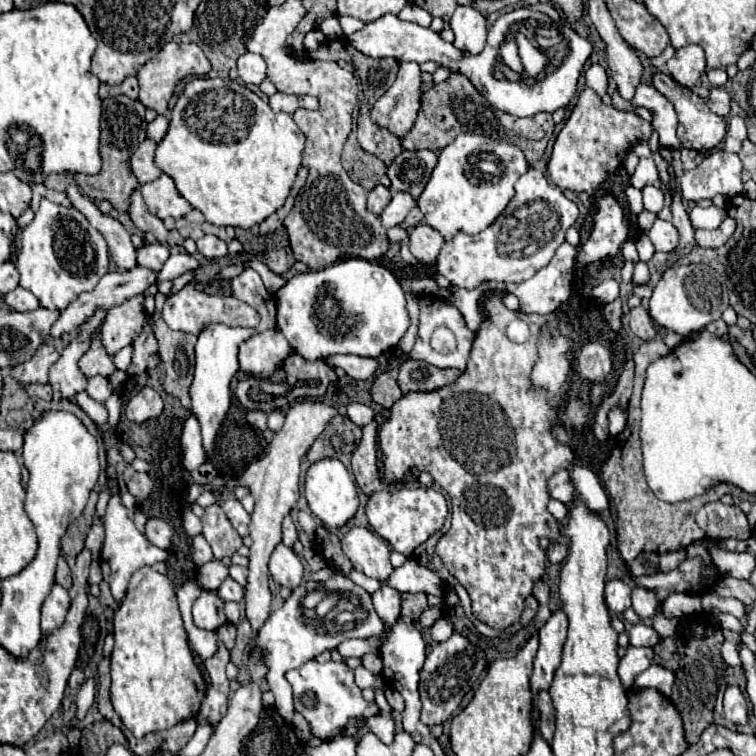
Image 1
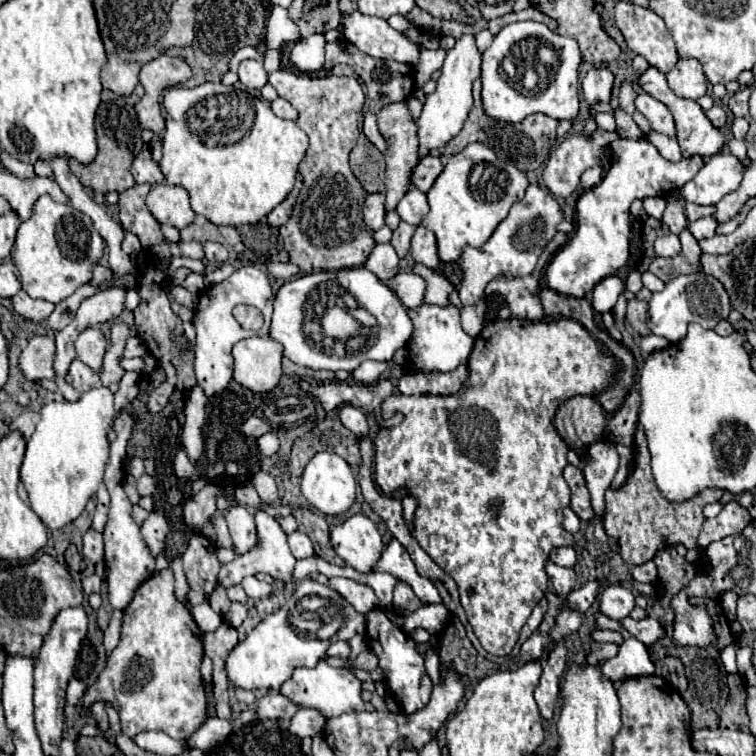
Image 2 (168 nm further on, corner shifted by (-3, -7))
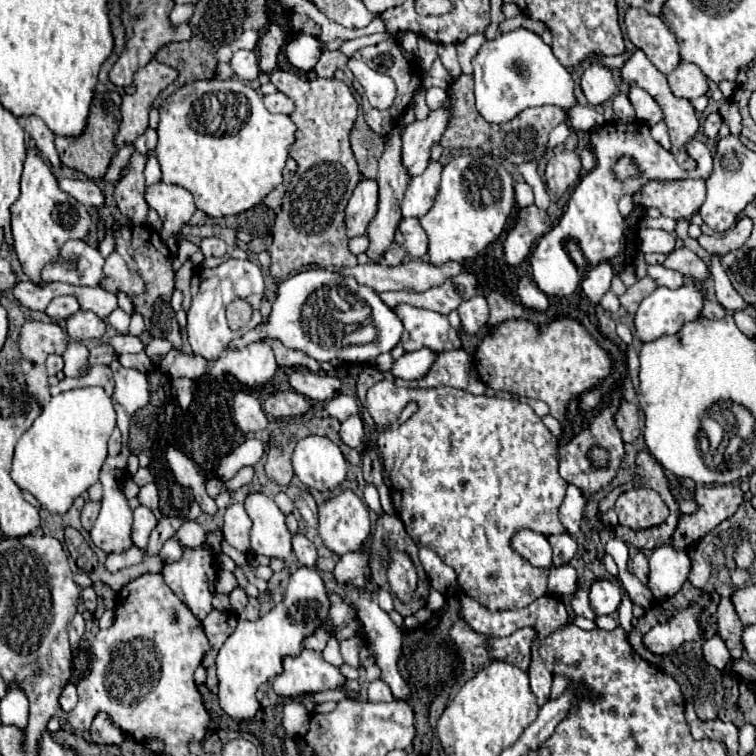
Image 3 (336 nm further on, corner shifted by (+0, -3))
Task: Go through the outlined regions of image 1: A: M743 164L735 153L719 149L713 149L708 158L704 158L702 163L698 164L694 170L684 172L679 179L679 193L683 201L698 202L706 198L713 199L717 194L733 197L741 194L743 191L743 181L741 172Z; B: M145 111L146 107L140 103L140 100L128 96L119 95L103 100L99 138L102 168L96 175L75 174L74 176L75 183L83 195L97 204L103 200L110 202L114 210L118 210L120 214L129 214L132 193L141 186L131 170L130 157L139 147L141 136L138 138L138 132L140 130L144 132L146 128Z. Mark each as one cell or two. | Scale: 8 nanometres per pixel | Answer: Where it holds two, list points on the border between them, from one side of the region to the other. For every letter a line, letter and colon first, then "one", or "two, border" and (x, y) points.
A: one
B: one

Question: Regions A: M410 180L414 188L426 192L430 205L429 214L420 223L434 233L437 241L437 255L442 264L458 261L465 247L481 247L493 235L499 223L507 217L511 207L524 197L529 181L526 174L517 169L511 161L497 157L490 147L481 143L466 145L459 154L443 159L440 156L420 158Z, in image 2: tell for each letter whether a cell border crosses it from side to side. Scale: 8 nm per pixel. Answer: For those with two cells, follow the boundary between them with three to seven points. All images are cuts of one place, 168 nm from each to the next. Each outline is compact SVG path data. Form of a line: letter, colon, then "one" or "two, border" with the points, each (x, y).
A: two, border (445, 161), (442, 170), (428, 189), (428, 192)

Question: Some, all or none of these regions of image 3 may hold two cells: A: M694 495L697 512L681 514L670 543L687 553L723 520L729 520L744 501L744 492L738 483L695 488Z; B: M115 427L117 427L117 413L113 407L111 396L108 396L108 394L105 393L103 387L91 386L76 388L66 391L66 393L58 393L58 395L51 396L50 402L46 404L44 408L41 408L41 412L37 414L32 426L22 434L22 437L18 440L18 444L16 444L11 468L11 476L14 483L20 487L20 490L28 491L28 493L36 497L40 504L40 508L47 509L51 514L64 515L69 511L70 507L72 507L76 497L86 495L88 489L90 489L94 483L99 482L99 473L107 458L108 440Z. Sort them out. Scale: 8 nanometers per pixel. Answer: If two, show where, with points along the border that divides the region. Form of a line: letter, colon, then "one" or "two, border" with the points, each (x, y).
A: one
B: one

